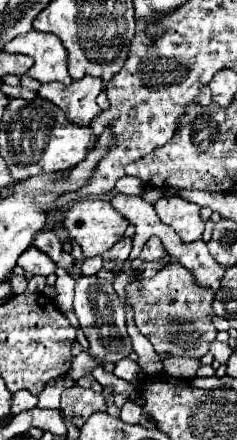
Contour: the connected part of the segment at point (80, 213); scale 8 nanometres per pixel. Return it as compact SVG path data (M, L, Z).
M104 199L76 201L64 213L66 233L82 247L86 257L102 255L122 239L128 221Z

